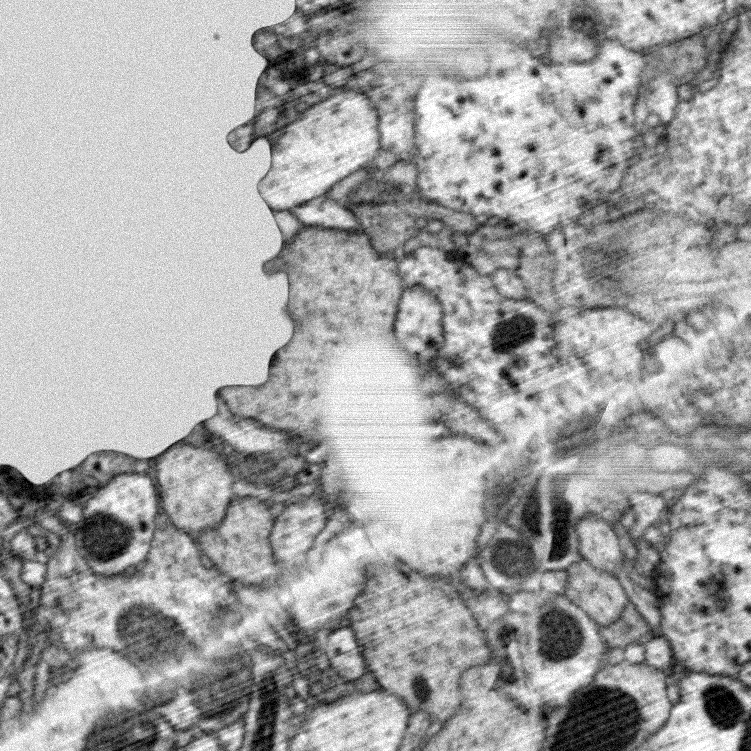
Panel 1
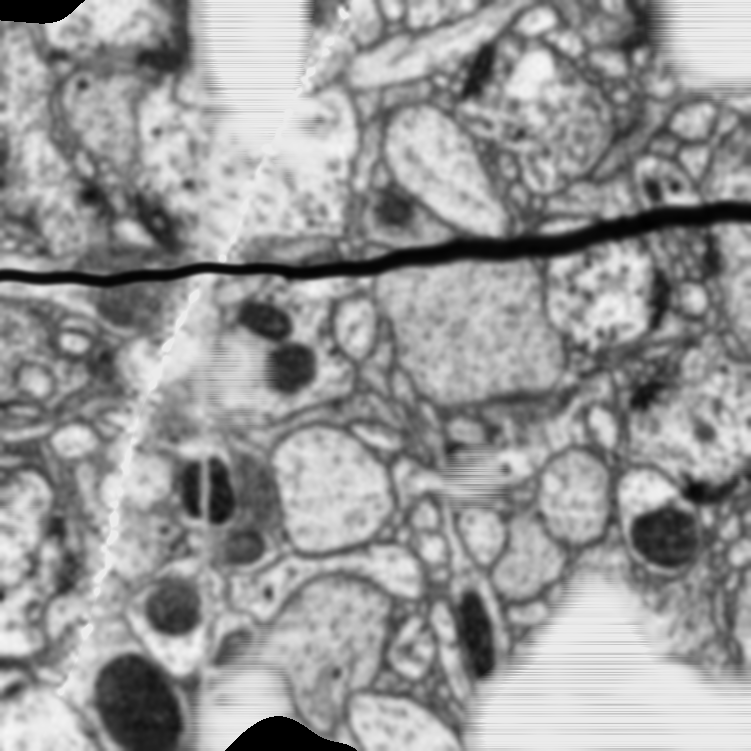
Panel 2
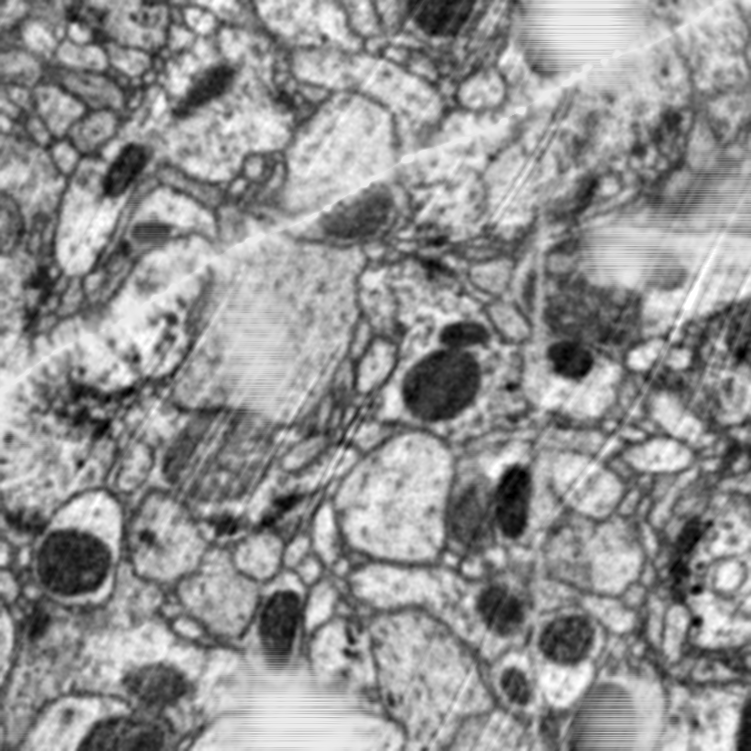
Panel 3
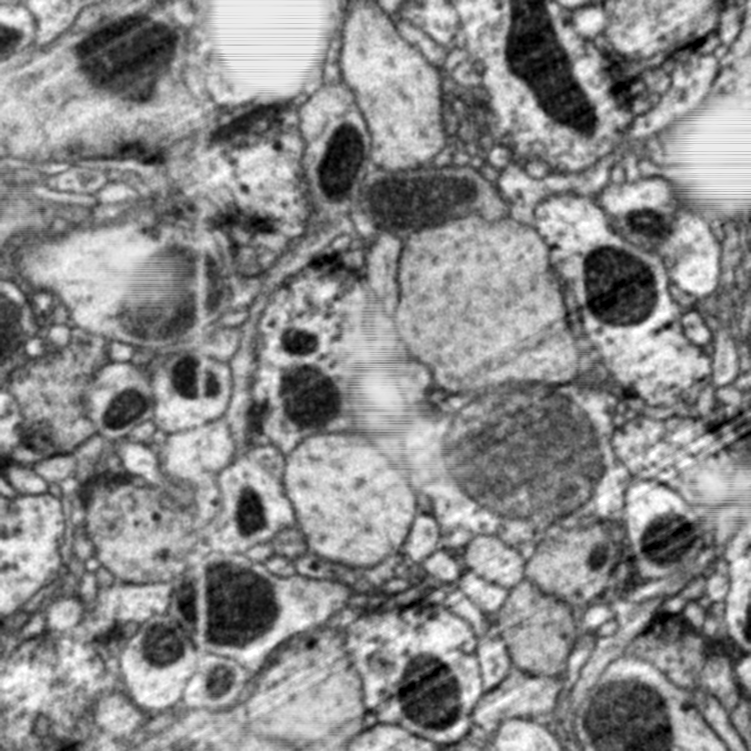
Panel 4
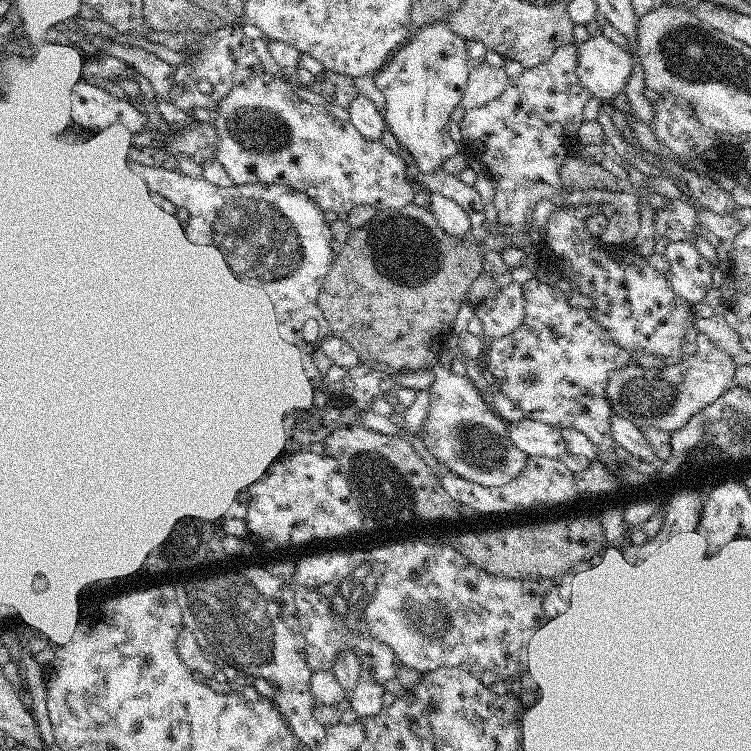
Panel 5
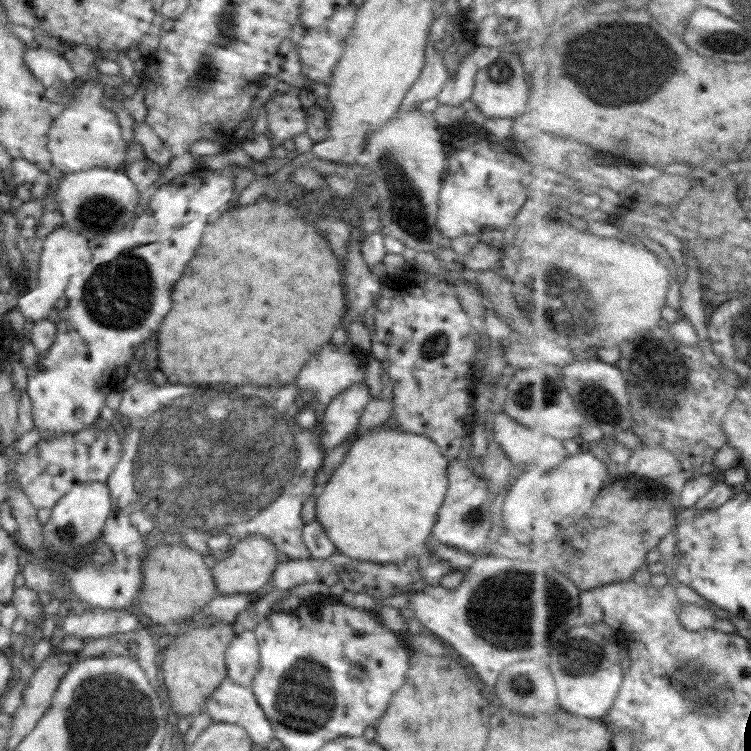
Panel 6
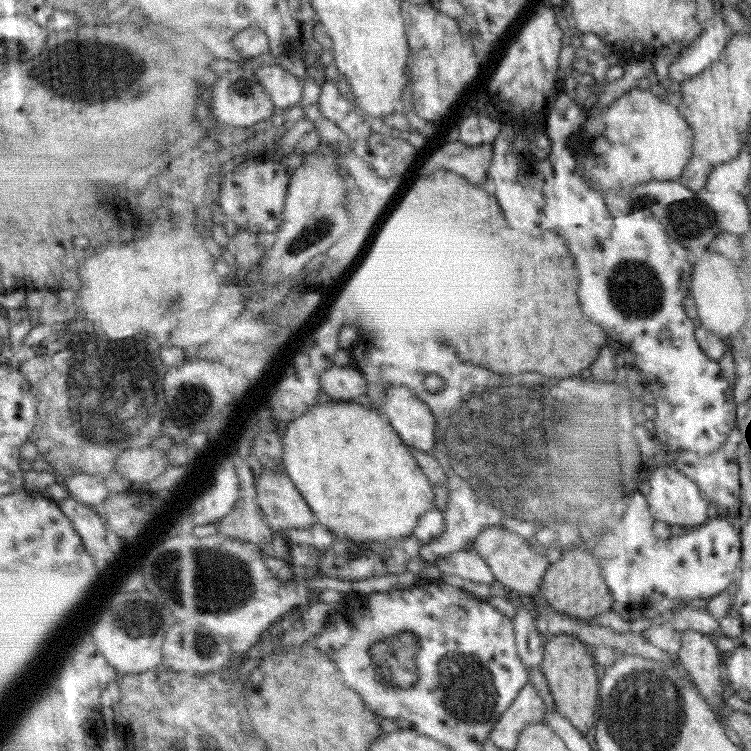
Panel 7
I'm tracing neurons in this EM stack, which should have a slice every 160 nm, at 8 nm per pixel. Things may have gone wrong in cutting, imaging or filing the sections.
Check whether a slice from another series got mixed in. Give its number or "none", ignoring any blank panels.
5

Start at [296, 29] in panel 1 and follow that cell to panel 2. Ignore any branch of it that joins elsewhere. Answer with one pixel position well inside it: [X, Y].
[543, 18]

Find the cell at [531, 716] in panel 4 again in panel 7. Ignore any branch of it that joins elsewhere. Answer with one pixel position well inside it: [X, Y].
[529, 708]

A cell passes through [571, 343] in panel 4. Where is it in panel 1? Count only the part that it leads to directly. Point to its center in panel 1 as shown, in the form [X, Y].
[313, 320]

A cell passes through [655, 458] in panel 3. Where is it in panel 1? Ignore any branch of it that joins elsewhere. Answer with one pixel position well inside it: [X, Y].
[666, 458]

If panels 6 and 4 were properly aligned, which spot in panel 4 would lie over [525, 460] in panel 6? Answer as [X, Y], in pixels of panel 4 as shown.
[214, 455]

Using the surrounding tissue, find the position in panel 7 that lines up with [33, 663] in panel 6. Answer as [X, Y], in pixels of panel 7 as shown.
[714, 658]

